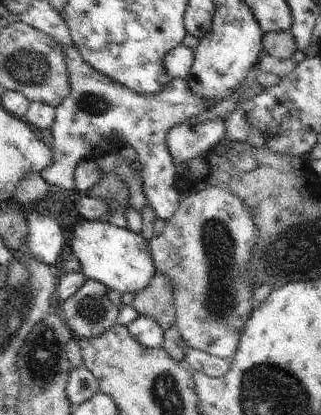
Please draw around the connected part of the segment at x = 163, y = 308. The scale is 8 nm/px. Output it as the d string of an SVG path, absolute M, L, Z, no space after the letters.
M155 270L151 282L138 292L131 304L139 315L150 316L156 319L165 331L175 321L175 303L173 301L173 287L160 270Z

